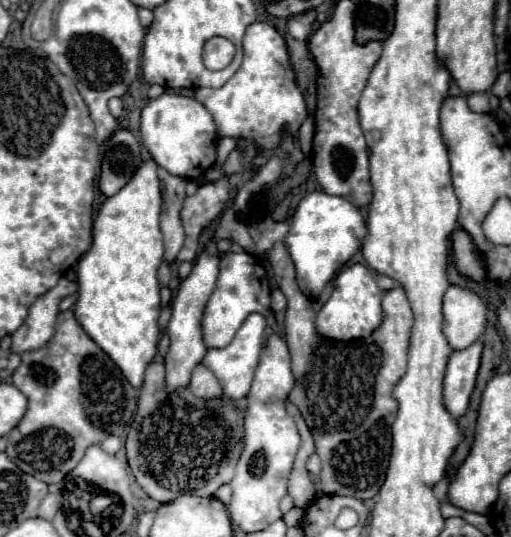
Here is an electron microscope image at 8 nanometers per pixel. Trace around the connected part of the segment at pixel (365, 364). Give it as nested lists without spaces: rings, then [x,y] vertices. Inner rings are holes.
[[[270,217],[252,219],[248,223],[248,231],[254,241],[254,255],[270,261],[276,283],[288,299],[284,327],[286,343],[292,355],[292,373],[296,377],[296,387],[290,393],[290,401],[300,409],[306,425],[316,435],[316,453],[322,461],[322,491],[330,495],[348,495],[362,501],[372,499],[374,495],[378,495],[384,483],[390,459],[390,425],[394,423],[398,411],[392,389],[406,371],[408,339],[412,329],[412,311],[408,297],[402,287],[394,287],[386,291],[386,295],[382,295],[384,321],[368,339],[360,341],[358,349],[356,341],[350,341],[348,347],[346,343],[324,339],[316,335],[316,311],[310,307],[310,299],[298,289],[294,279],[294,263],[284,247],[288,221],[272,225]],[[378,403],[380,421],[376,415]]]

